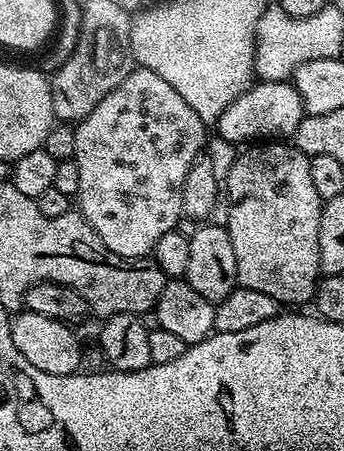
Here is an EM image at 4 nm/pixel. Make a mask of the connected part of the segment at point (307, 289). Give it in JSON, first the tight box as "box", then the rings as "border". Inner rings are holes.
{"box":[225,140,323,304],"border":[[[269,140],[245,149],[238,153],[231,164],[231,176],[227,176],[225,181],[229,193],[227,229],[231,245],[235,247],[237,281],[247,288],[255,288],[255,292],[267,292],[267,296],[282,304],[312,303],[317,283],[323,277],[319,264],[319,216],[322,200],[311,181],[309,157],[285,140]]]}

